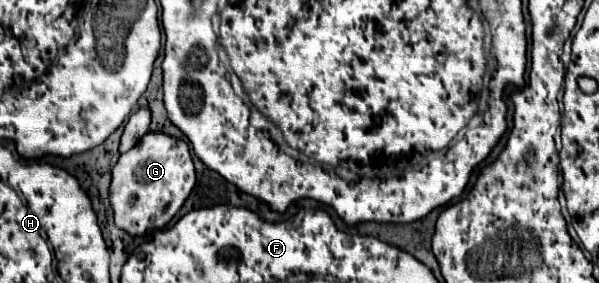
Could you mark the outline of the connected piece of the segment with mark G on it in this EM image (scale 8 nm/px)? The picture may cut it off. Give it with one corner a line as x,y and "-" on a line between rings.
161,131
145,133
133,149
119,157
113,167
109,195
117,227
131,235
145,235
149,231
163,229
177,215
195,187
195,181
195,163
187,141
175,139

